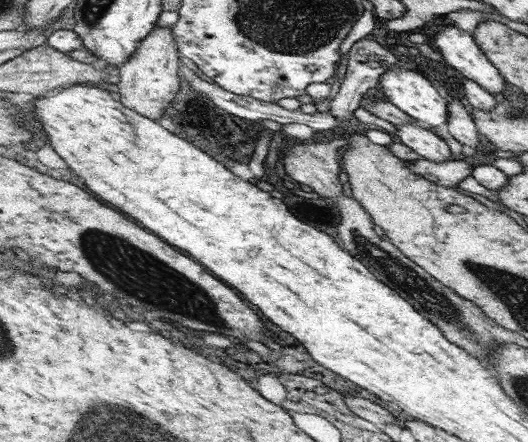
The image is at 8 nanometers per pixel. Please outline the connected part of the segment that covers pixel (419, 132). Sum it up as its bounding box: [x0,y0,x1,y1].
[395,125,452,164]

